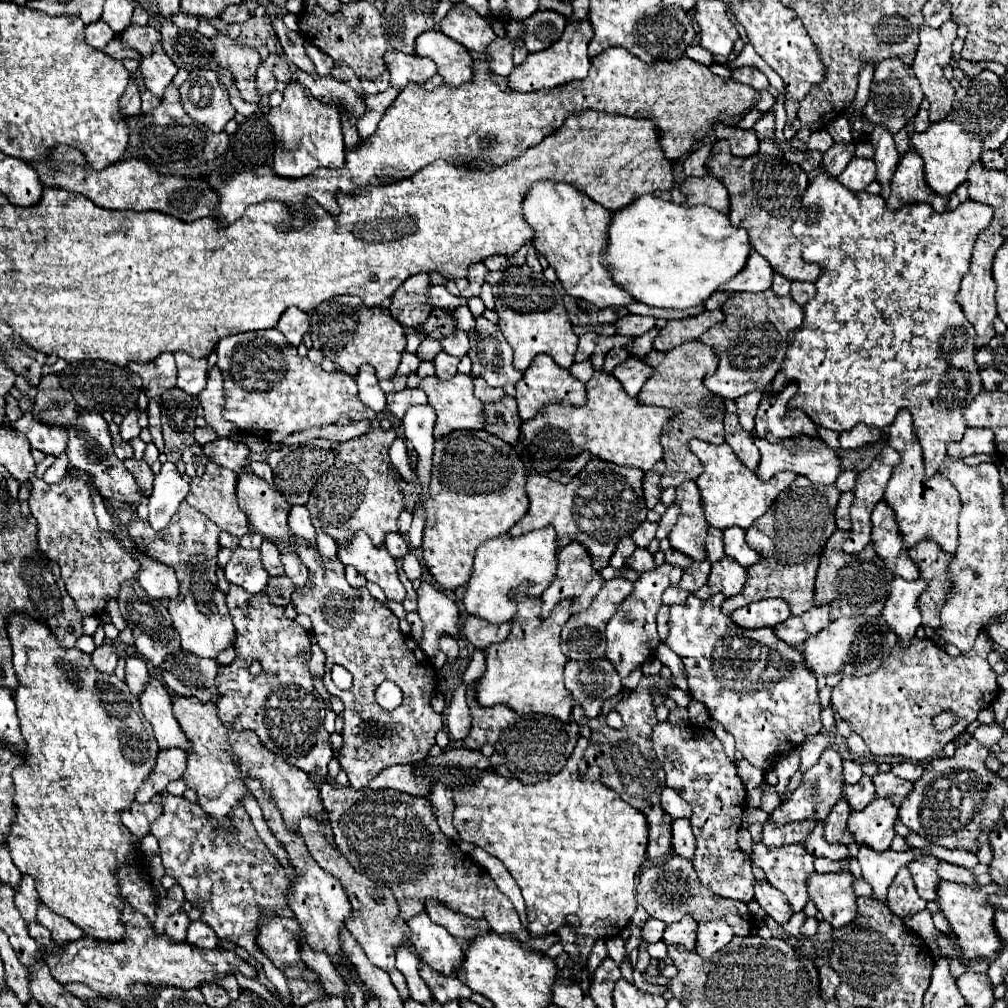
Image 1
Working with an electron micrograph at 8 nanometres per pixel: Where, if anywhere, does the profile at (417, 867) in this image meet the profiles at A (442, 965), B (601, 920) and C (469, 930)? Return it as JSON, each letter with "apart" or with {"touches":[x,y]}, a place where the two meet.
{"A":{"touches":[415,915]},"B":{"touches":[539,937]},"C":{"touches":[457,911]}}

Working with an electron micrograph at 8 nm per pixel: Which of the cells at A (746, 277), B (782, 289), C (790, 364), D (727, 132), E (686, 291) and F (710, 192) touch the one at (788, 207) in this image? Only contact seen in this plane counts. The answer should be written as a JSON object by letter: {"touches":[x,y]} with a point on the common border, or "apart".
{"A":{"touches":[764,259]},"B":{"touches":[783,276]},"C":{"touches":[798,240]},"D":{"touches":[733,153]},"E":{"touches":[742,229]},"F":{"touches":[724,187]}}

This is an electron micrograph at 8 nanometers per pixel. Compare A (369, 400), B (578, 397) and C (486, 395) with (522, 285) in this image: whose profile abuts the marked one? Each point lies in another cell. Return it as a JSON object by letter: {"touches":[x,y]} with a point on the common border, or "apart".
{"A":"apart","B":{"touches":[550,357]},"C":"apart"}

